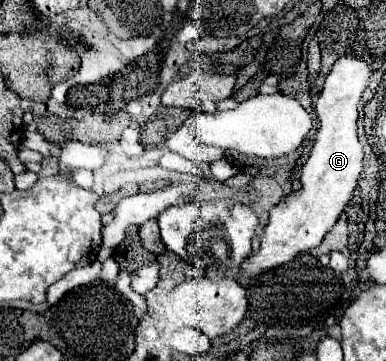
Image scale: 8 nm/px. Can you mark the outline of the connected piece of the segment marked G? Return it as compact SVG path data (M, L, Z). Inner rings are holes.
M351 54L337 58L315 102L319 130L311 156L301 170L301 190L287 194L271 208L269 224L261 238L261 250L253 252L251 258L241 264L243 274L237 280L243 286L247 286L263 270L287 264L299 252L307 252L309 248L319 246L321 238L335 226L341 212L353 198L353 192L359 186L359 174L363 170L363 150L357 138L357 104L365 88L367 82L365 86L359 84L359 58ZM331 78L335 82L331 82Z

